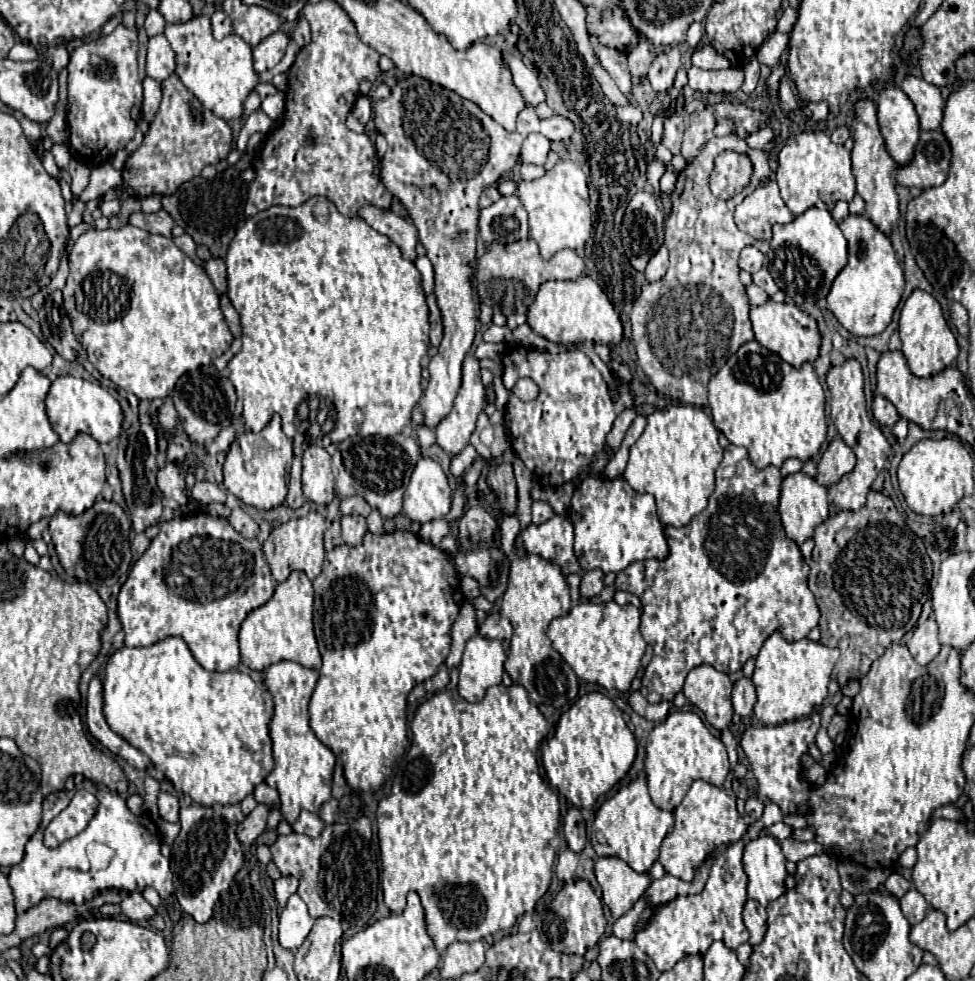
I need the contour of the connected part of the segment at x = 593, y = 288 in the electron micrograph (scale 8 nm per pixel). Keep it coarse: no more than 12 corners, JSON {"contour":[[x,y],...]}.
{"contour":[[588,275],[546,281],[526,323],[548,341],[618,345],[624,329]]}

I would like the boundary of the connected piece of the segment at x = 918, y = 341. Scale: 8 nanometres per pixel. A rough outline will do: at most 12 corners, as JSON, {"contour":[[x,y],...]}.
{"contour":[[914,289],[900,311],[902,353],[916,377],[958,357],[938,299]]}

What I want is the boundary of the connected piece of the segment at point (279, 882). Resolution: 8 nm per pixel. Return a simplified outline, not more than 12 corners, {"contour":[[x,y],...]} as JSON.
{"contour":[[296,877],[274,881],[274,893],[280,907],[298,889]]}

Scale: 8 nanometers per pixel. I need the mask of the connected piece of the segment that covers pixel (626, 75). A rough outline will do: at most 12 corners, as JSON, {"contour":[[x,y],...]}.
{"contour":[[594,33],[590,43],[598,63],[628,95],[632,77],[626,55],[602,45]]}

